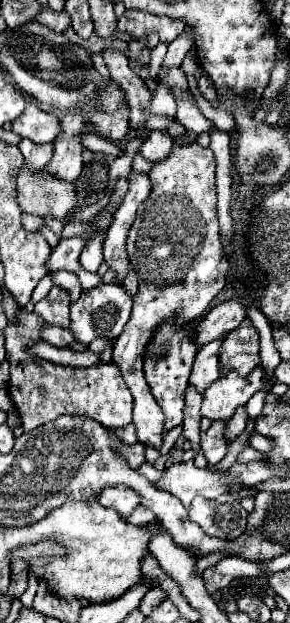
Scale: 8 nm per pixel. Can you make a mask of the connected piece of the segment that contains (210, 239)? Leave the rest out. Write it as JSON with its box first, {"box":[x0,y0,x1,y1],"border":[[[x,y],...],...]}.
{"box":[112,143,230,449],"border":[[[198,143],[174,145],[172,155],[154,163],[150,169],[148,177],[152,191],[138,207],[136,223],[128,235],[128,255],[140,287],[134,297],[132,317],[116,339],[112,361],[120,367],[134,397],[132,423],[138,441],[156,449],[160,449],[164,437],[164,413],[144,379],[144,351],[160,325],[190,323],[202,317],[208,311],[210,301],[224,289],[230,273],[230,261],[226,259],[220,241],[214,169],[216,163],[210,149],[204,149]]]}

